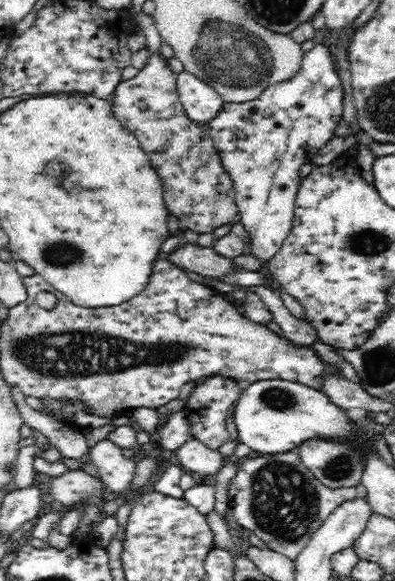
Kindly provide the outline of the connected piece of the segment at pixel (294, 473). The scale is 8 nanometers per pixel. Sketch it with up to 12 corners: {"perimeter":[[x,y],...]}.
{"perimeter":[[252,454],[229,481],[245,532],[296,560],[355,487],[300,456]]}

